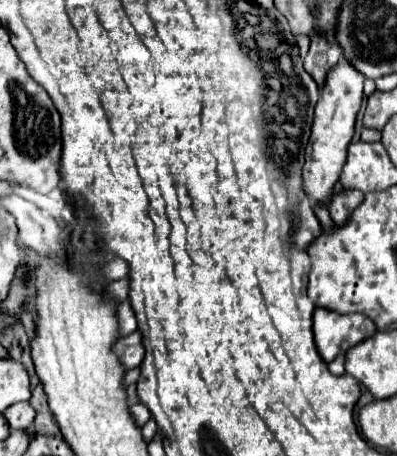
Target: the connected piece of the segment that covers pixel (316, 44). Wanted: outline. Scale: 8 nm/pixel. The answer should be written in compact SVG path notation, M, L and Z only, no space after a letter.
M310 33L310 51L304 59L304 69L312 75L318 87L324 85L326 73L342 61L342 49L336 41L326 41L326 37L318 37L318 33Z

